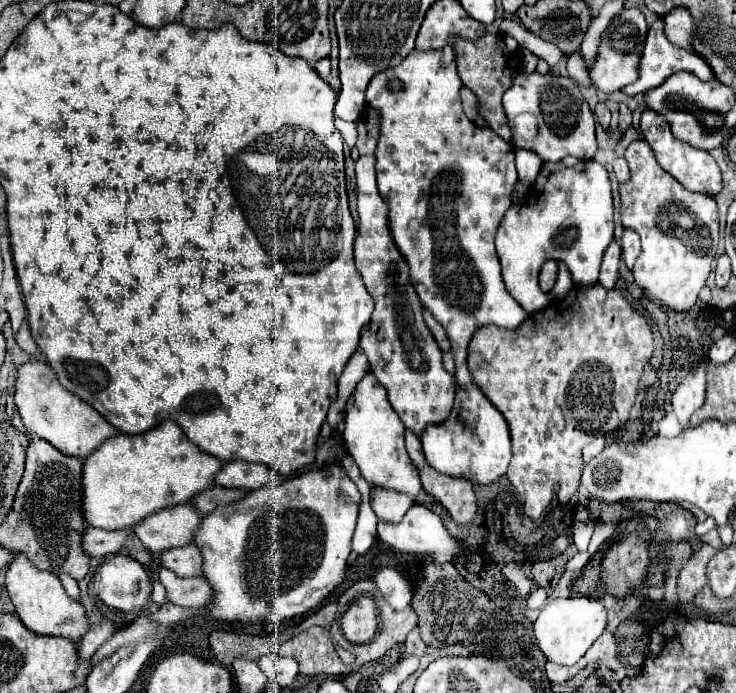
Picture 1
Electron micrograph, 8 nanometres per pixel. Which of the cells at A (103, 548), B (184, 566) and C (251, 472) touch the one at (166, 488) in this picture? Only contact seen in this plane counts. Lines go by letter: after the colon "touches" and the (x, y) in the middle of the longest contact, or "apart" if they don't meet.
A: touches (108, 529)
B: apart
C: touches (216, 473)

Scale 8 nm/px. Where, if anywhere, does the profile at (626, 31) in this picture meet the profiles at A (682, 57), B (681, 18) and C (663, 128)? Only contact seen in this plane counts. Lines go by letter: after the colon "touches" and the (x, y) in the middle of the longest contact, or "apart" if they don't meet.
A: touches (638, 63)
B: apart
C: apart

